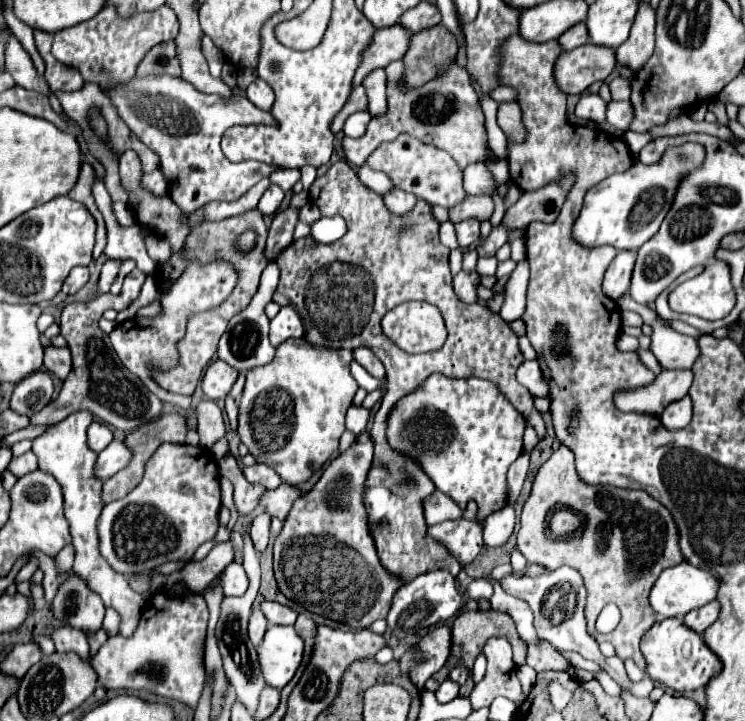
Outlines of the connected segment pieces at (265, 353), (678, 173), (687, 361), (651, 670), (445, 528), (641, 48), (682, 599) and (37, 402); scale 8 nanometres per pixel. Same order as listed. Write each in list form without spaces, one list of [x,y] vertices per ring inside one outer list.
[[[270,261],[266,265],[266,269],[262,271],[262,279],[260,279],[260,287],[258,287],[258,293],[252,297],[250,305],[240,311],[230,323],[228,323],[228,329],[224,331],[224,335],[220,337],[220,345],[218,345],[218,357],[222,361],[226,361],[230,367],[238,369],[238,371],[248,371],[248,369],[254,369],[254,367],[260,367],[260,365],[266,365],[270,359],[274,359],[274,347],[268,339],[268,325],[270,325],[270,319],[266,317],[264,313],[264,307],[272,301],[272,293],[278,285],[278,267],[274,261]]]
[[[686,143],[682,147],[670,147],[660,163],[644,165],[638,161],[628,171],[610,175],[608,179],[600,181],[584,197],[580,215],[572,225],[572,239],[582,247],[612,245],[626,251],[640,249],[642,243],[646,243],[658,231],[662,219],[670,209],[680,179],[688,171],[700,167],[702,161],[704,149],[698,143]]]
[[[624,295],[624,299],[620,301],[620,310],[634,311],[644,319],[650,319],[650,351],[654,353],[662,369],[692,369],[694,361],[700,357],[700,347],[694,337],[682,335],[670,325],[658,321],[658,315],[652,309],[630,299],[630,295]]]
[[[682,619],[656,621],[644,633],[640,651],[646,659],[646,673],[656,683],[662,683],[674,691],[694,691],[698,687],[706,687],[710,677],[714,677],[722,667],[720,659],[706,647],[704,639],[692,629],[684,627]]]
[[[463,517],[444,521],[440,525],[432,525],[428,533],[450,547],[450,553],[458,557],[462,565],[476,559],[484,546],[482,528],[478,522],[469,521]]]
[[[640,1],[630,37],[616,49],[617,61],[622,65],[628,65],[634,73],[646,63],[646,59],[654,51],[654,25],[654,9],[650,7],[650,3]]]
[[[682,561],[674,567],[668,567],[660,573],[658,581],[654,583],[652,591],[650,591],[650,607],[660,615],[660,617],[684,617],[688,611],[698,609],[710,601],[716,599],[716,591],[718,591],[718,579],[704,569],[698,569],[694,565],[690,565],[688,561]]]
[[[42,371],[32,373],[16,385],[12,399],[10,399],[10,409],[20,415],[32,417],[34,413],[38,413],[50,403],[52,393],[54,393],[52,377]]]

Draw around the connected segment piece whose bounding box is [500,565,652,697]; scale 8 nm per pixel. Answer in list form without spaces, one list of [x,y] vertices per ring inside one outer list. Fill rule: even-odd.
[[[562,565],[562,567],[554,569],[554,571],[548,571],[548,573],[538,575],[538,577],[516,579],[512,575],[504,575],[500,579],[500,585],[502,585],[502,589],[506,593],[510,593],[510,595],[514,595],[518,599],[524,599],[530,605],[530,609],[534,611],[534,625],[536,625],[536,631],[538,631],[540,639],[546,639],[548,643],[552,643],[558,649],[578,651],[582,657],[598,663],[606,673],[610,673],[620,687],[628,687],[630,691],[634,689],[636,695],[648,697],[648,693],[652,691],[652,681],[650,679],[642,679],[640,683],[632,685],[628,681],[628,677],[622,675],[622,661],[618,657],[606,659],[598,651],[598,643],[588,635],[588,631],[586,631],[586,619],[584,619],[586,591],[584,591],[584,583],[582,583],[578,571],[574,571],[568,565]]]

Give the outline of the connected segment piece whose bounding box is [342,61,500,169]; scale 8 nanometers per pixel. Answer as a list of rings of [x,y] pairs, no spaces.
[[[402,61],[390,63],[384,71],[388,75],[388,113],[382,117],[374,117],[368,125],[368,131],[360,139],[342,141],[342,151],[352,165],[360,167],[382,141],[392,141],[400,133],[408,133],[416,139],[422,139],[424,143],[442,147],[458,161],[462,169],[470,163],[500,159],[494,155],[494,151],[490,151],[490,147],[486,147],[488,135],[484,125],[484,113],[480,109],[478,95],[470,85],[470,77],[462,67],[452,67],[448,75],[432,79],[426,85],[408,93],[400,89],[400,79],[404,75]]]

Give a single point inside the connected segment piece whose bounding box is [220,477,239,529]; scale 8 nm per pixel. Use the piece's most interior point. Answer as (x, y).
(226, 486)

